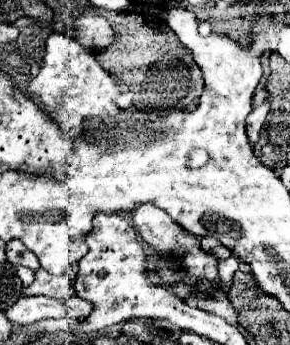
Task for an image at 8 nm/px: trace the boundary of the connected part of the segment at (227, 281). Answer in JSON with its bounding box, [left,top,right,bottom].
[219,257,245,287]

